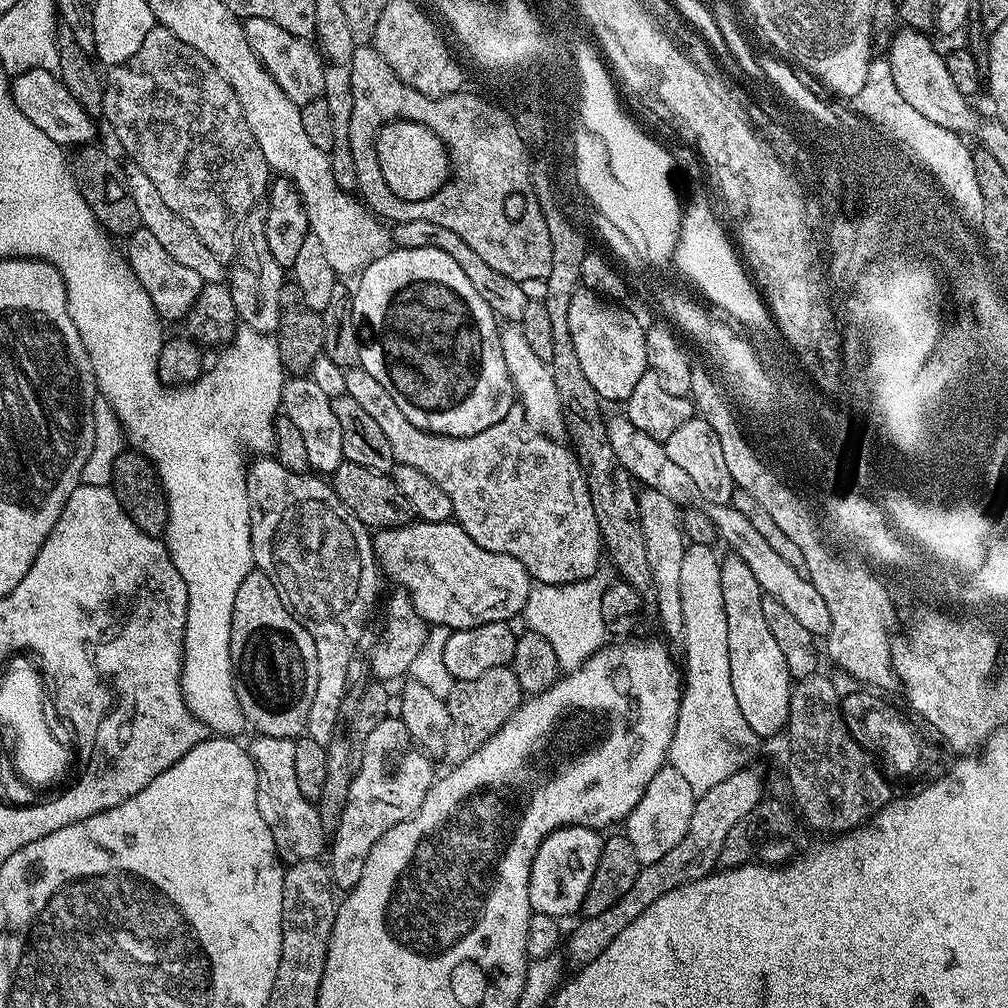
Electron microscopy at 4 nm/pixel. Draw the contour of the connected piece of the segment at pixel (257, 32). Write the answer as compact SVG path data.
M250 17L243 21L246 42L250 50L262 62L262 66L278 82L278 86L297 106L303 106L324 95L324 70L326 60L307 39L295 36L282 26L262 17Z

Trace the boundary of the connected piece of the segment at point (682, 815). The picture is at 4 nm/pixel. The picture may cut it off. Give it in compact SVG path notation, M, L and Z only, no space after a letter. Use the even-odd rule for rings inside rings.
M665 766L650 778L650 784L638 798L638 804L628 815L626 835L634 846L634 854L641 866L650 862L658 862L658 858L670 854L678 842L688 833L690 818L696 809L698 795L690 788L686 779L671 766Z

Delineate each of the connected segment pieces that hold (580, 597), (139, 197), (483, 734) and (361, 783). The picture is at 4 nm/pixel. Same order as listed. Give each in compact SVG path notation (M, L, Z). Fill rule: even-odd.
M595 575L588 580L575 580L572 584L536 584L528 592L522 613L527 631L541 636L554 650L554 658L565 673L570 673L586 658L603 648L609 639L605 622L602 620L602 594L605 581Z
M128 162L124 164L124 173L130 182L130 194L134 194L134 206L138 206L140 227L150 230L150 234L154 234L154 238L158 238L161 246L176 261L182 262L182 266L194 270L194 274L198 274L198 278L202 278L205 284L225 283L225 261L214 258L214 254L210 250L206 250L202 238L198 238L198 234L194 234L192 227L187 224L176 208L166 206L162 194L158 194L158 190L154 190L154 182L150 182L146 170L142 170L138 165Z
M494 666L478 678L457 680L447 698L450 710L450 730L446 738L445 761L459 762L470 758L511 716L522 703L518 678L508 666Z
M387 718L380 722L370 736L365 740L365 748L358 752L358 763L354 768L350 794L346 798L346 810L342 810L340 825L330 840L330 852L332 848L332 860L330 859L330 871L332 883L337 889L350 890L362 878L362 869L366 866L366 858L370 850L374 850L374 842L386 834L398 822L409 820L422 806L426 794L434 783L432 776L432 764L427 752L423 752L410 738L410 730L398 718Z

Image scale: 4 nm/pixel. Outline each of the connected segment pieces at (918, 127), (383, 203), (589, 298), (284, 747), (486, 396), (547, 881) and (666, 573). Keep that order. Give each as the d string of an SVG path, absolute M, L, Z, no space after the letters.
M874 58L868 67L866 74L866 83L863 84L862 90L851 97L851 107L859 113L867 113L876 120L888 124L888 129L892 128L897 136L903 137L904 140L911 144L912 148L919 149L920 156L928 161L943 180L944 185L951 189L952 195L961 202L965 212L970 210L977 211L980 204L980 192L977 191L976 178L974 172L974 158L972 157L973 149L967 147L955 136L951 127L930 122L930 118L925 118L923 114L918 114L902 94L898 94L898 86L894 86L894 74L890 72L890 62L886 58Z
M357 46L352 51L350 90L354 94L354 114L350 114L350 154L354 158L354 174L358 174L356 192L374 216L390 224L422 221L443 226L462 238L478 254L478 258L482 258L493 270L498 270L498 274L506 274L506 278L511 280L546 280L551 270L550 235L536 203L530 202L522 220L516 221L516 228L512 228L512 244L508 244L512 252L504 252L507 218L504 204L500 204L502 192L482 192L498 190L498 176L486 168L502 170L502 164L494 164L490 158L480 158L468 168L462 164L459 172L453 173L448 182L432 196L418 201L405 201L392 192L382 176L375 152L376 136L384 124L392 121L418 123L419 120L432 120L432 116L436 116L436 104L428 104L431 96L424 96L400 81L394 70L386 66L384 59L371 46Z
M580 286L570 299L569 324L574 351L578 354L586 379L601 401L627 402L638 386L638 378L649 371L646 358L645 325L632 312L619 308L619 303L605 298L592 289Z
M261 735L255 739L250 744L250 751L258 778L258 814L262 814L266 826L270 826L276 855L285 865L317 859L323 848L325 851L326 833L320 821L319 807L305 798L302 790L298 790L298 781L294 775L296 740Z
M398 248L391 250L378 257L374 262L370 262L359 273L357 284L354 284L352 293L352 313L354 314L354 326L358 334L360 343L359 367L366 370L366 374L371 374L376 381L385 388L386 394L394 398L394 403L402 414L414 426L418 426L423 432L436 432L439 436L473 436L482 430L490 430L494 422L502 422L506 414L514 407L514 389L512 379L506 370L506 362L502 358L502 346L500 345L500 331L498 329L498 317L495 312L486 306L482 294L474 290L470 283L470 278L466 278L458 262L450 258L444 250L437 248Z
M556 828L538 846L534 862L530 866L530 906L533 913L541 912L555 918L572 916L584 906L584 899L590 890L594 870L598 870L598 858L604 849L601 833L595 828Z
M644 488L637 493L639 522L646 544L646 555L652 574L652 596L656 598L660 624L667 639L679 641L683 635L682 600L680 598L680 571L686 550L680 510L675 501L653 488Z

